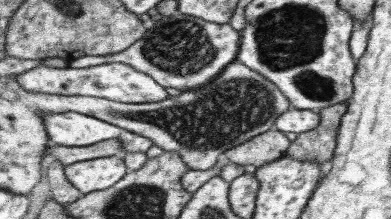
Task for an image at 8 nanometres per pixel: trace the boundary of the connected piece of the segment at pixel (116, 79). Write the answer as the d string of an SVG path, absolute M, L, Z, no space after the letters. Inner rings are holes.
M122 63L99 64L90 68L50 68L42 64L28 72L16 74L16 81L28 92L64 95L64 97L97 97L124 104L154 104L169 98L166 90L148 74Z

